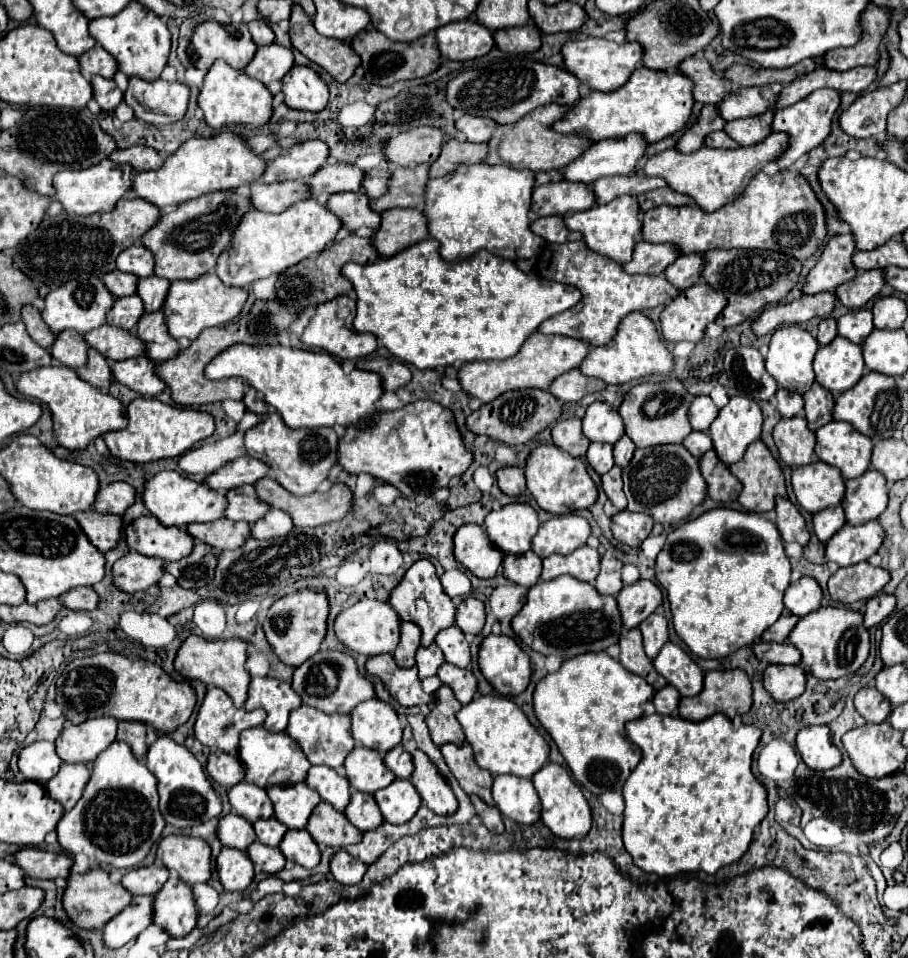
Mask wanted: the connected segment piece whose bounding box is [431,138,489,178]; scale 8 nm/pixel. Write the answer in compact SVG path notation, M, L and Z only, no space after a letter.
M447 140L443 144L441 156L431 164L431 178L439 178L445 174L451 174L459 164L477 164L485 162L489 144L473 144L473 142L459 142L459 140Z

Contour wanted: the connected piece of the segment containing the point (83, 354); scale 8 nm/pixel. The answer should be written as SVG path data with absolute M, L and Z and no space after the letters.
M63 330L57 334L55 344L51 346L51 354L55 360L63 362L69 368L81 368L87 364L87 346L85 338L75 330Z

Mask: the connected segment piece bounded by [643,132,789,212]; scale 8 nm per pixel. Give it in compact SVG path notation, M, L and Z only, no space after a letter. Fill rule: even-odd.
M773 132L763 142L753 144L749 148L735 148L735 150L719 150L719 148L699 148L693 154L679 154L677 150L665 150L661 154L651 156L643 170L645 174L659 176L667 180L667 184L681 192L689 194L697 206L701 206L705 212L713 212L717 208L723 208L725 204L731 204L747 184L753 180L753 176L767 164L777 160L785 150L789 148L789 136L785 132Z

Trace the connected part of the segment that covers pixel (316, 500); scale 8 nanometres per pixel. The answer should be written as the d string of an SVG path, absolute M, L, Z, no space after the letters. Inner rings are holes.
M261 478L257 484L257 494L261 500L265 500L267 504L285 510L287 514L291 514L293 524L297 528L305 528L305 526L321 526L327 522L337 522L341 518L345 518L351 510L353 510L353 492L347 484L333 484L327 492L313 492L309 496L295 496L289 490L283 490L283 486L279 486L273 478Z

